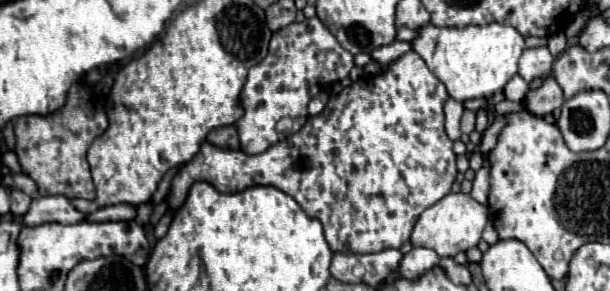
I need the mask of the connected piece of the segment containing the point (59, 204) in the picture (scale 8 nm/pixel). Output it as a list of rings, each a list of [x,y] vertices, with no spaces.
[[[61,195],[39,197],[31,203],[31,209],[23,217],[25,225],[39,225],[39,223],[81,223],[85,221],[85,213],[73,207],[71,199]]]

